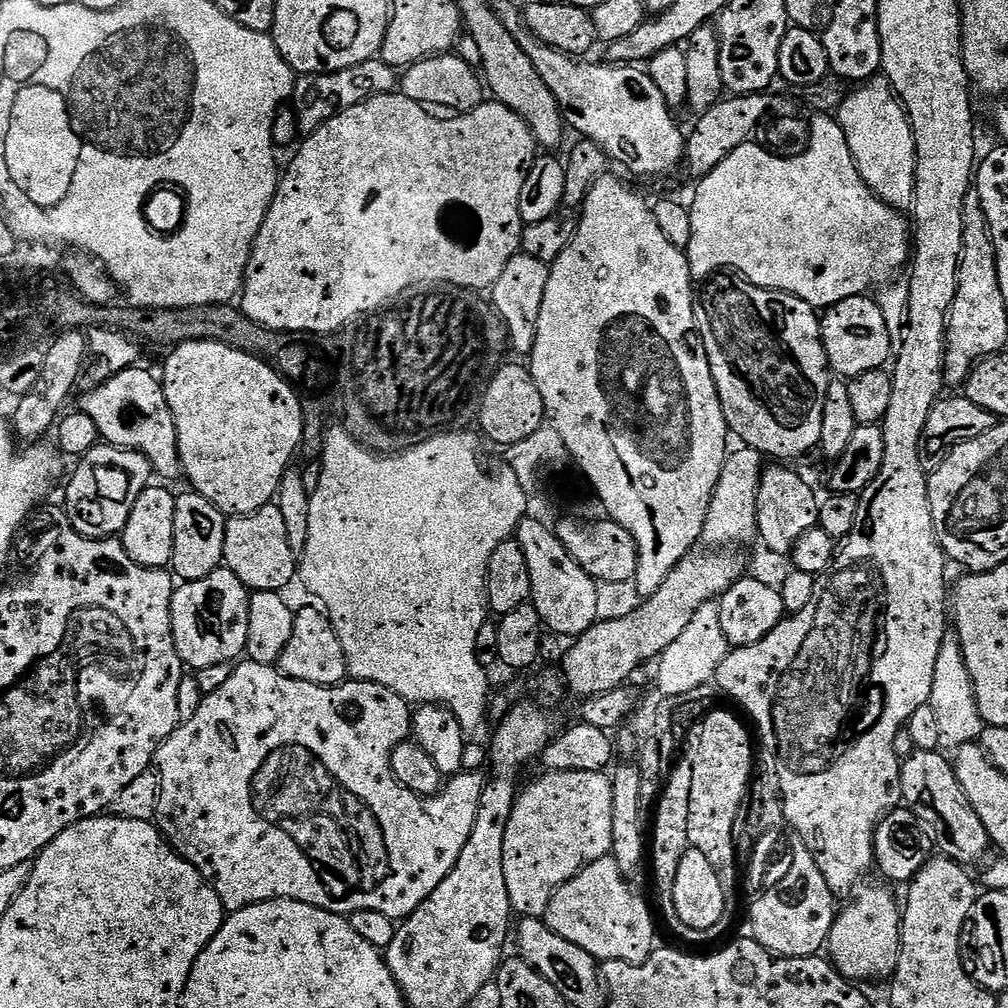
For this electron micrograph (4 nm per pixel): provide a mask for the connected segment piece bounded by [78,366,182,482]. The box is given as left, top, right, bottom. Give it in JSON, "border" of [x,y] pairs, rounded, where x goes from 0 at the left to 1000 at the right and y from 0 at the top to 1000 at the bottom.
{"border":[[[141,364],[121,366],[95,385],[84,388],[77,405],[93,415],[93,423],[97,423],[102,439],[141,450],[149,458],[152,469],[163,475],[160,477],[171,478],[167,476],[180,475],[181,472],[173,411],[165,399],[162,380]]]}

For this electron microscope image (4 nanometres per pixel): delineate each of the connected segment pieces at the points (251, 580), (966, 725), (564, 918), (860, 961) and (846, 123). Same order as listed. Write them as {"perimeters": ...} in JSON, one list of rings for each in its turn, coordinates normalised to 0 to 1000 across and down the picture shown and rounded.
{"perimeters":[[[[273,499],[265,500],[255,508],[231,512],[224,522],[222,560],[250,587],[277,587],[296,571],[296,549],[284,534],[284,517]]],[[[946,629],[938,630],[931,658],[927,661],[927,681],[921,693],[925,699],[931,716],[933,742],[947,744],[971,735],[977,724],[974,708],[970,708],[970,692],[966,688],[966,677],[962,673],[962,665],[958,665],[958,657],[954,653],[952,634]]],[[[606,848],[598,849],[580,857],[569,871],[565,871],[546,891],[539,907],[539,915],[554,931],[562,931],[562,935],[569,935],[569,938],[577,938],[581,946],[585,946],[592,954],[601,952],[616,952],[626,956],[636,956],[645,950],[645,946],[652,939],[651,917],[647,914],[648,902],[623,878],[624,870],[615,862],[613,855]]],[[[854,880],[844,890],[846,893],[838,901],[836,898],[832,902],[829,918],[823,923],[819,938],[819,944],[825,957],[839,971],[846,974],[873,972],[876,968],[884,969],[889,963],[893,949],[895,901],[891,893],[889,897],[888,891],[885,890],[886,882],[884,880],[881,880],[882,882],[856,881]]],[[[866,77],[846,86],[833,105],[831,118],[851,173],[859,185],[886,206],[900,207],[909,188],[909,146],[901,114],[885,84],[876,77]]]]}

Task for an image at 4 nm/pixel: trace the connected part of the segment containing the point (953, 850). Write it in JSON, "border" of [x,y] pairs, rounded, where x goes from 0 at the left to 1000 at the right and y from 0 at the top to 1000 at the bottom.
{"border":[[[906,745],[905,751],[896,755],[893,760],[893,788],[896,801],[901,802],[911,812],[911,815],[921,826],[922,834],[930,837],[932,844],[949,857],[964,859],[967,853],[972,853],[982,842],[982,834],[978,827],[978,819],[974,819],[974,812],[966,808],[966,800],[958,792],[954,780],[948,771],[948,763],[945,755],[940,754],[932,745],[914,746]]]}

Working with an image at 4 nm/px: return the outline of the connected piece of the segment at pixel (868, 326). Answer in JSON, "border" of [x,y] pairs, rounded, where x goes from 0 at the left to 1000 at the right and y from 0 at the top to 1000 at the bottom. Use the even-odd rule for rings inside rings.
{"border":[[[860,293],[844,294],[823,304],[816,311],[813,336],[817,338],[821,364],[830,374],[844,375],[859,371],[863,367],[874,367],[886,352],[887,342],[883,327],[879,323],[879,315],[875,315],[872,301],[868,297],[861,297],[865,296]]]}

